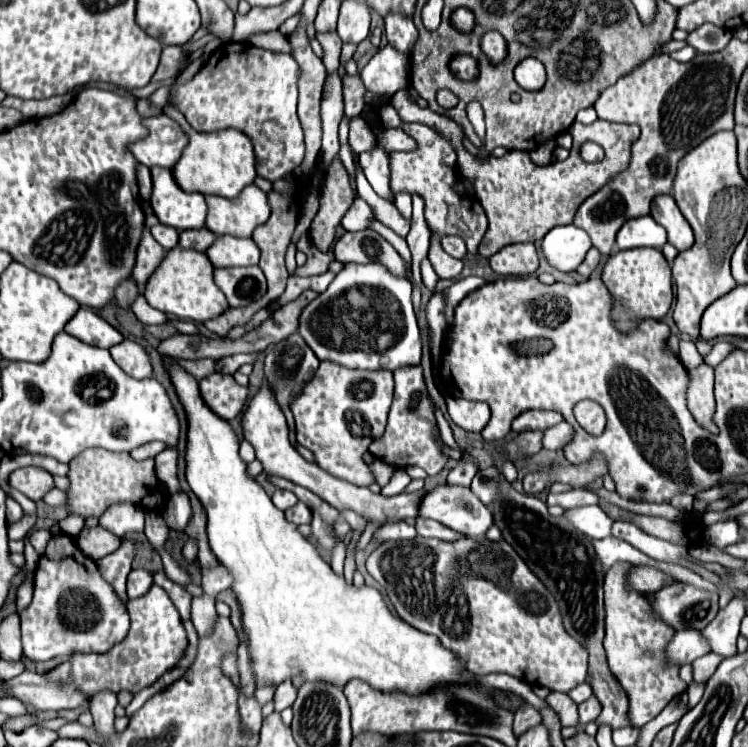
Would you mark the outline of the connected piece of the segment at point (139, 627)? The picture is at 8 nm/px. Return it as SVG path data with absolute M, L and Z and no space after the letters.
M152 585L148 593L144 593L140 599L130 599L126 607L130 613L132 627L122 643L114 645L106 653L72 655L66 663L58 665L56 669L44 675L24 671L18 677L4 681L4 691L22 701L24 705L32 705L40 711L60 711L86 705L88 699L100 689L110 689L114 693L128 689L136 693L142 687L154 683L160 675L164 675L180 661L182 653L186 651L186 631L182 627L178 611L170 603L170 597L166 593L160 593L158 585Z

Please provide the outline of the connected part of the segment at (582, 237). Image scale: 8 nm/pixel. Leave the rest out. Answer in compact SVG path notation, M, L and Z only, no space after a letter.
M574 225L554 227L540 243L544 259L558 271L574 271L582 263L590 247L590 237Z

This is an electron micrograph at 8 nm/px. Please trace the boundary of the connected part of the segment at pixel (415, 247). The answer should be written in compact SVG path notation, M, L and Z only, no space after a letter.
M419 195L412 196L411 227L406 242L412 255L412 275L415 285L421 289L423 282L420 271L420 263L427 257L430 245L430 231L424 219L424 200Z

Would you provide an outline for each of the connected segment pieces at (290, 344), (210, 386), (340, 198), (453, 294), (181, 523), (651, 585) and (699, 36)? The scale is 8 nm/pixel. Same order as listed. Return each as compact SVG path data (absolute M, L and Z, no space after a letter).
M298 333L286 337L282 343L270 345L266 349L266 359L264 359L264 377L266 377L266 385L272 389L276 403L280 405L280 409L288 409L292 399L296 395L302 393L304 385L314 377L316 369L318 369L320 361L314 355L314 351L310 351L310 347L306 347L306 343L302 343L302 337Z
M212 373L200 381L200 393L216 415L232 421L248 399L248 387L242 387L234 381L232 375Z
M334 159L326 171L326 183L320 195L320 211L310 225L310 237L315 246L327 252L336 238L336 227L354 201L348 173L340 159Z
M464 277L464 279L458 279L456 283L452 283L444 291L446 293L446 319L448 319L448 323L452 323L452 311L454 311L456 303L460 303L460 299L464 299L466 293L482 287L484 283L486 283L486 279L482 279L482 277Z
M174 493L166 505L166 515L162 515L170 529L184 529L192 517L190 501L182 493Z
M634 567L630 573L630 585L634 585L634 589L640 595L648 595L648 593L658 591L666 577L670 577L670 575L666 575L658 569L652 569L652 567Z
M702 25L702 27L694 29L692 33L688 33L686 43L692 45L696 51L714 53L714 51L720 51L722 47L726 47L726 43L730 39L732 39L732 31L720 29L716 25Z

